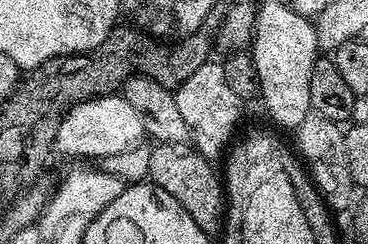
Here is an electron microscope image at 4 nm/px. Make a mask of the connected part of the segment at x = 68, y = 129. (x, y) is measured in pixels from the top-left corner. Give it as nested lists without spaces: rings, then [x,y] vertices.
[[[108,92],[102,98],[89,98],[87,102],[73,103],[62,115],[54,146],[57,153],[59,150],[62,154],[82,158],[78,160],[105,160],[112,154],[119,154],[139,145],[145,134],[140,112],[136,112],[136,108],[132,108],[132,104],[128,104],[121,93]]]

